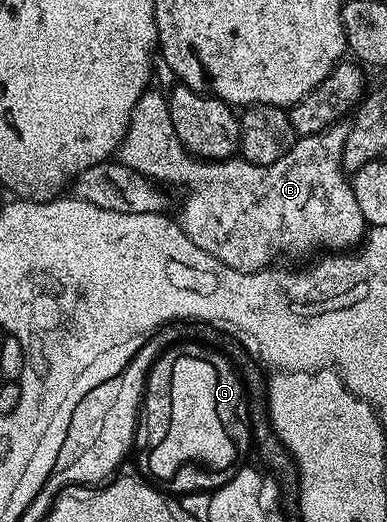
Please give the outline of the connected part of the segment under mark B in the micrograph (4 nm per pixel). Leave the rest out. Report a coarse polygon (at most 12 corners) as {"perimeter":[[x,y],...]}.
{"perimeter":[[141,94],[117,156],[191,188],[177,223],[233,270],[339,254],[369,225],[350,123],[269,166],[200,160]]}

